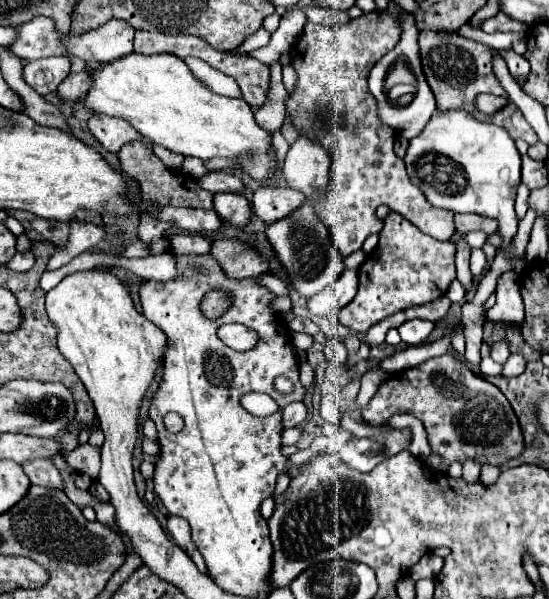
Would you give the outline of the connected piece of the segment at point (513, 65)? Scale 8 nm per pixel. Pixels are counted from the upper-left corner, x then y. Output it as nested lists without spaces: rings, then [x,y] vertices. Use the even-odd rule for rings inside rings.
[[[502,50],[500,54],[502,54],[502,58],[506,60],[506,64],[508,64],[508,70],[510,70],[512,78],[514,78],[514,80],[518,80],[518,82],[522,84],[522,82],[526,80],[528,72],[530,72],[528,62],[526,62],[520,54],[514,54],[514,52],[510,52],[510,50]]]

